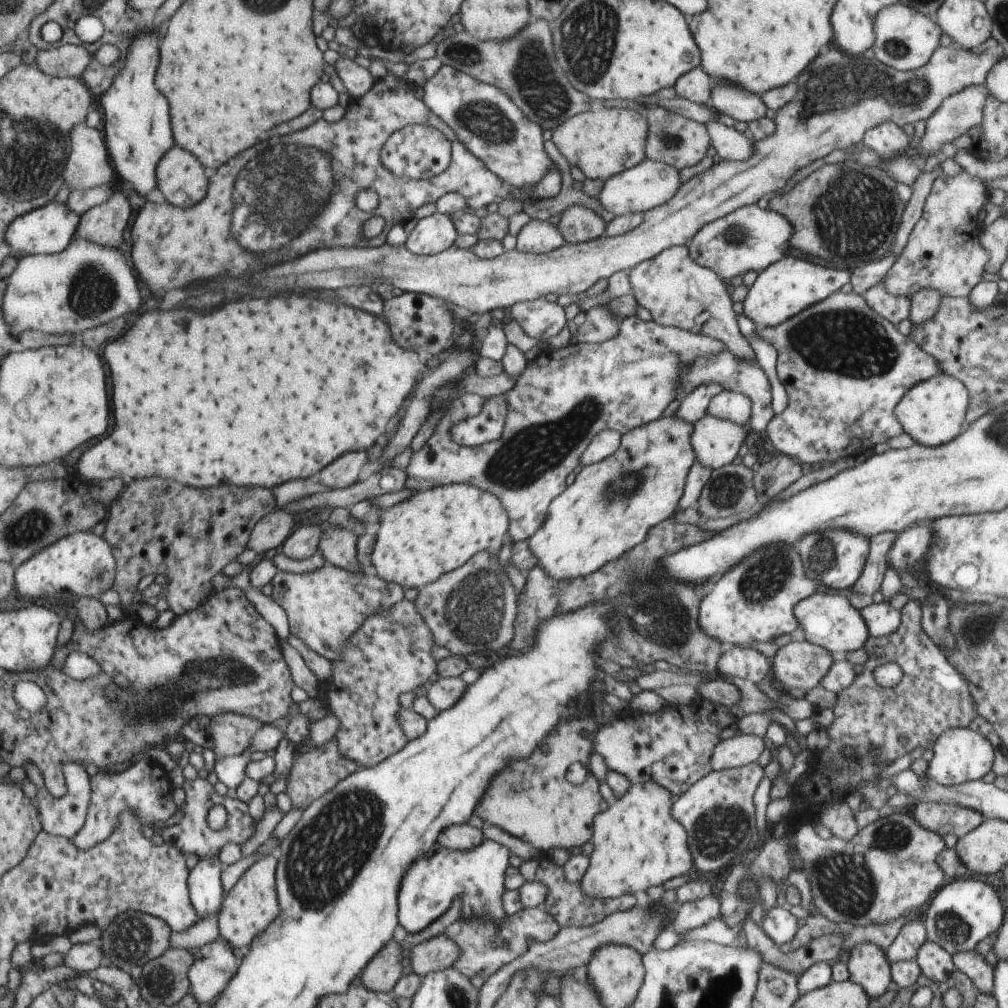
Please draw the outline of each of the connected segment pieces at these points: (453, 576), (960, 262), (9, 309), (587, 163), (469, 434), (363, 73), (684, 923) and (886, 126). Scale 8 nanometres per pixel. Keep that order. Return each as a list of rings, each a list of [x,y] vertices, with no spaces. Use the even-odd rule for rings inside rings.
[[[478,553],[456,570],[419,589],[415,603],[438,646],[448,648],[452,655],[463,657],[472,652],[500,650],[512,642],[520,594],[494,558],[498,556]]]
[[[966,171],[952,178],[944,174],[936,178],[924,202],[922,218],[918,219],[904,250],[884,278],[884,286],[890,294],[911,297],[923,289],[934,288],[942,297],[969,296],[982,280],[984,266],[989,262],[989,251],[978,240],[978,212],[988,200],[986,189],[981,178],[974,178]]]
[[[78,235],[64,252],[21,258],[4,295],[6,322],[16,338],[28,330],[83,335],[86,330],[140,310],[144,300],[138,276],[124,250],[106,248]]]
[[[594,106],[592,110],[580,113],[569,118],[553,130],[551,140],[560,153],[568,160],[571,166],[577,166],[588,179],[602,179],[608,181],[610,176],[620,174],[628,168],[635,167],[644,158],[644,146],[646,146],[646,132],[648,124],[646,118],[633,109],[628,108],[601,108]]]
[[[504,395],[485,398],[481,403],[481,411],[476,416],[454,424],[453,438],[463,447],[480,446],[498,440],[504,432],[509,412],[509,403]]]
[[[340,57],[334,66],[335,75],[338,82],[352,98],[360,98],[368,93],[376,79],[372,77],[370,71],[358,64],[354,64],[354,60],[349,57]]]
[[[713,893],[692,902],[679,904],[671,928],[683,933],[691,928],[704,926],[721,916],[720,907],[720,900]]]
[[[885,122],[875,126],[865,134],[862,144],[874,150],[880,158],[899,157],[911,145],[912,140],[906,135],[901,126]]]

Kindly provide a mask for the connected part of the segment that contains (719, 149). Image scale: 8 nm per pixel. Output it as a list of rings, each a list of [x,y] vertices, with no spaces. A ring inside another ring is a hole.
[[[712,120],[705,125],[708,126],[708,134],[714,144],[713,153],[717,153],[720,158],[745,161],[753,156],[756,141],[752,142],[750,138],[746,138],[746,134],[734,127],[727,127],[718,120]]]

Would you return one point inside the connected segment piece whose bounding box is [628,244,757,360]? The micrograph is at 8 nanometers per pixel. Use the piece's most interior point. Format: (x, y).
(677, 292)

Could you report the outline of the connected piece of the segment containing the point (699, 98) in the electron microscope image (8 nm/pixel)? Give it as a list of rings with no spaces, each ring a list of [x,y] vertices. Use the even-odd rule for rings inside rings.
[[[699,65],[690,70],[674,85],[676,94],[680,98],[691,100],[698,104],[709,104],[712,94],[712,78],[704,72],[704,68]]]

